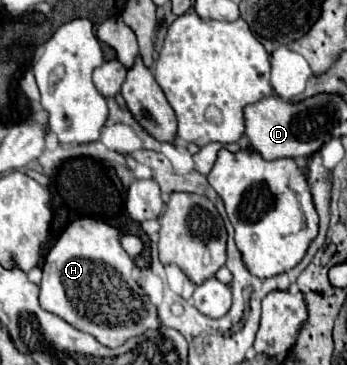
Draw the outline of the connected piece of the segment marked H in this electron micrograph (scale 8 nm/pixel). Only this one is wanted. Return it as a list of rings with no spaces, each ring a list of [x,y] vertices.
[[[75,220],[49,250],[43,264],[39,304],[69,322],[73,328],[95,336],[101,344],[117,348],[143,330],[159,328],[157,308],[131,280],[133,262],[119,244],[119,232],[103,220]]]

